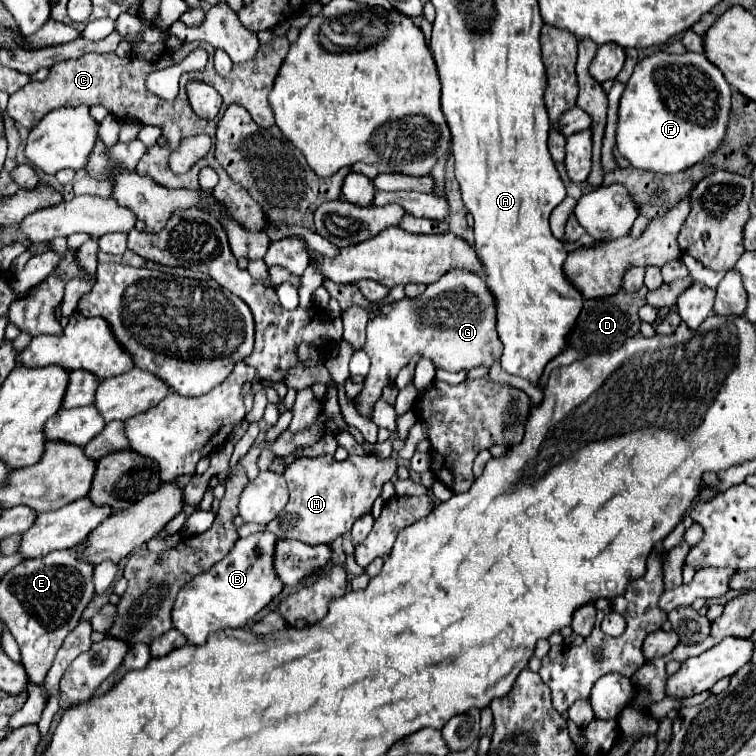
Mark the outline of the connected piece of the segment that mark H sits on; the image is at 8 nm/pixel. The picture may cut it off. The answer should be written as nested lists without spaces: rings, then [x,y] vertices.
[[[324,454],[324,456],[318,456],[318,458],[298,458],[284,472],[284,478],[286,478],[288,488],[290,488],[290,500],[288,500],[284,512],[280,512],[266,526],[266,530],[276,534],[276,538],[292,538],[292,540],[300,540],[300,542],[312,544],[312,546],[316,546],[316,544],[330,544],[338,536],[348,534],[352,530],[352,524],[364,512],[372,510],[374,500],[380,496],[382,484],[388,482],[394,474],[396,474],[396,460],[394,458],[378,460],[372,454],[348,456],[348,460],[344,460],[344,462],[338,462],[330,454]]]

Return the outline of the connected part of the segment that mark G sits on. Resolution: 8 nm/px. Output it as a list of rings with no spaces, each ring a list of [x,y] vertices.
[[[448,270],[438,282],[428,284],[424,294],[420,294],[414,300],[400,300],[394,304],[386,304],[380,308],[380,314],[368,322],[368,340],[364,346],[364,352],[368,354],[372,366],[370,372],[364,380],[364,390],[358,394],[356,408],[360,414],[370,416],[372,404],[380,398],[382,388],[388,384],[394,384],[394,378],[398,372],[410,362],[414,354],[426,356],[434,362],[436,368],[444,368],[450,372],[460,372],[460,370],[472,370],[476,366],[492,366],[494,360],[500,358],[502,354],[502,342],[496,332],[496,306],[494,306],[494,296],[490,294],[486,282],[482,276],[472,274],[470,270]]]

